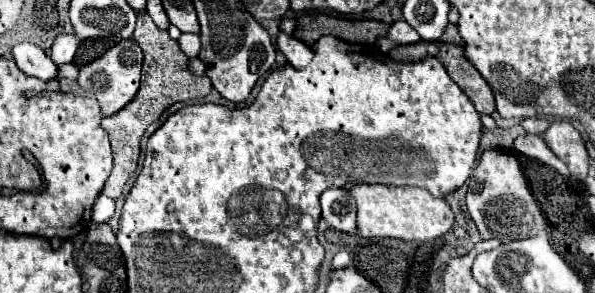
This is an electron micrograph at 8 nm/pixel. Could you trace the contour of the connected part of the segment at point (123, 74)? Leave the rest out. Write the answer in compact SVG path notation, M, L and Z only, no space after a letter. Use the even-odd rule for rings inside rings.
M133 38L121 40L109 52L105 52L101 58L93 60L91 64L81 66L79 86L97 98L103 116L111 116L135 98L135 94L139 90L139 80L141 80L141 62L143 62L143 52L141 52L139 44Z

